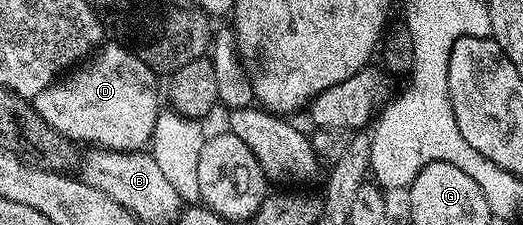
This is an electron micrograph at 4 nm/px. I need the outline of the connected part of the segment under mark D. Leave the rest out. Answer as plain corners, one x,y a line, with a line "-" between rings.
115,41
103,44
87,61
71,68
67,73
59,76
56,82
51,83
46,89
42,89
31,100
31,105
58,133
71,139
77,145
91,145
93,148
104,148
112,151
143,151
152,142
154,133
154,121
158,121
162,110
162,87
156,84
157,72
152,71
126,47
121,47

